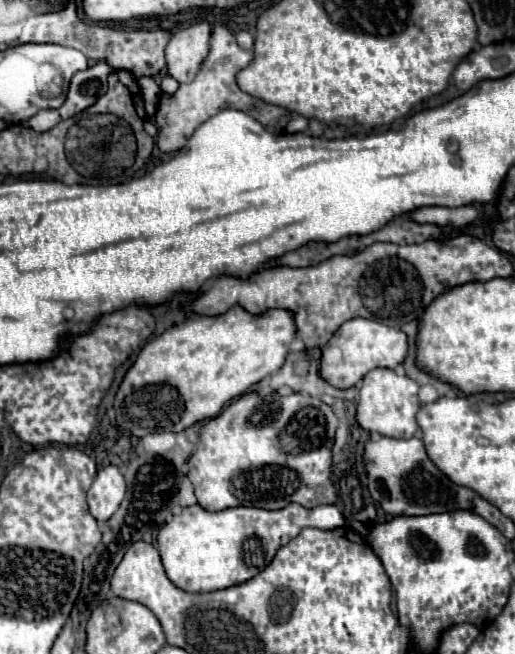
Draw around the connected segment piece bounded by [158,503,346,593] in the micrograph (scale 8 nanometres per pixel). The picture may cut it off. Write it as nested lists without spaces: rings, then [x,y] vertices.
[[[290,503],[278,511],[234,507],[210,513],[200,505],[184,507],[170,523],[158,533],[158,551],[166,569],[168,579],[188,593],[210,593],[228,589],[256,577],[264,567],[270,565],[276,551],[294,539],[304,527],[336,529],[346,519],[334,505],[320,505],[304,509],[298,503]]]

